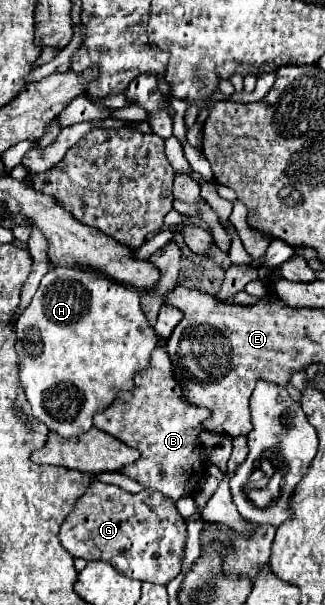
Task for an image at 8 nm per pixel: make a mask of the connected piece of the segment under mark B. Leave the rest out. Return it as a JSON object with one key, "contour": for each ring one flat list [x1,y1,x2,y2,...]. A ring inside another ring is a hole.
{"contour":[[157,345,149,367,135,375,135,387,129,393,119,393,111,409,93,417,93,425,141,453,135,463,121,469,123,475,147,489,161,491,175,503,181,497,193,497,207,475,205,463,201,461,205,447,199,441,199,433,203,431,203,421,209,417,209,409,195,407,183,397,183,385,173,373,165,345]]}

